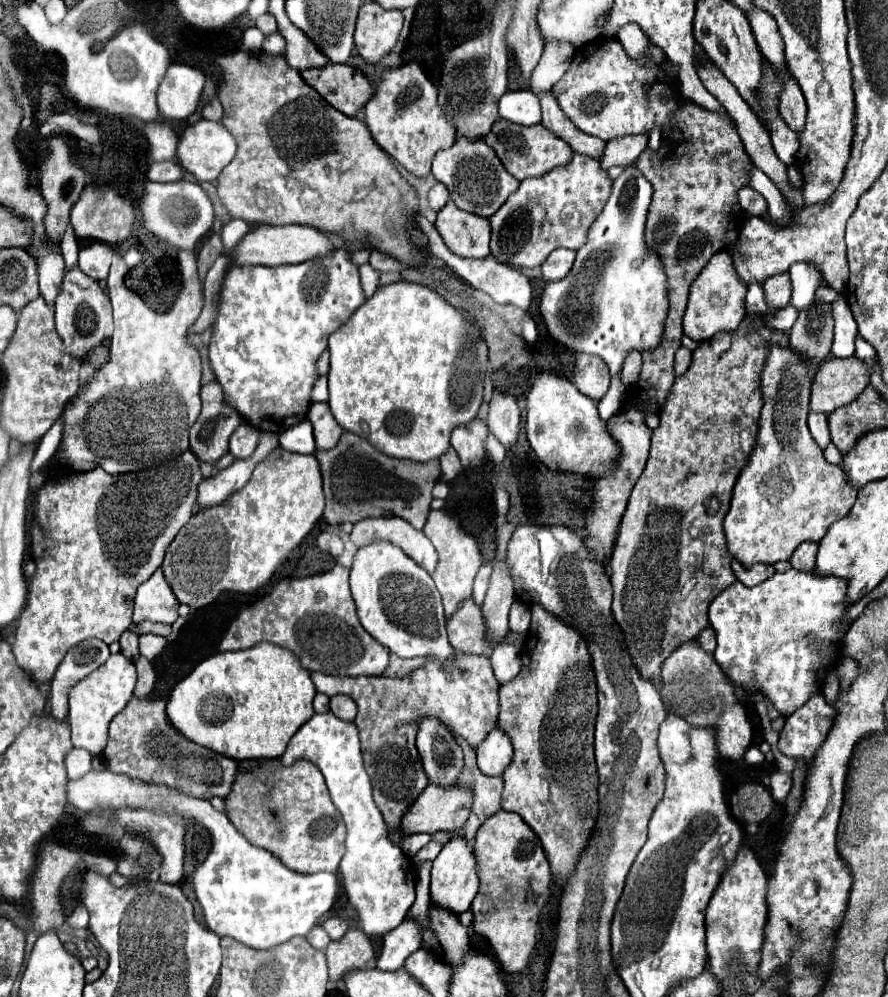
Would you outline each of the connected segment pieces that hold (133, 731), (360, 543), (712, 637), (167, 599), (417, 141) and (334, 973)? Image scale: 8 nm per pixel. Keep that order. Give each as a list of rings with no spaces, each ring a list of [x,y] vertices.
[[[132,698],[128,706],[110,722],[108,746],[104,750],[104,758],[110,764],[108,770],[154,784],[168,784],[194,798],[224,798],[234,782],[238,768],[236,760],[180,738],[180,734],[168,726],[164,706],[166,698]]]
[[[368,518],[354,524],[350,532],[350,540],[356,548],[364,548],[372,542],[390,542],[398,546],[406,556],[410,556],[418,566],[422,566],[428,574],[434,574],[438,564],[436,550],[432,542],[414,526],[404,522],[402,518]]]
[[[712,628],[704,629],[698,636],[698,641],[700,642],[700,646],[706,652],[713,653],[716,648],[716,635]]]
[[[158,568],[144,584],[138,586],[134,604],[134,624],[140,622],[160,622],[174,624],[178,618],[178,606],[174,592],[166,584],[162,570]]]
[[[416,62],[386,70],[364,112],[374,142],[418,178],[430,174],[430,164],[436,152],[450,148],[456,142],[456,130],[446,122],[444,112],[436,102],[436,86],[426,78]]]
[[[350,928],[344,938],[326,948],[330,980],[340,980],[348,970],[376,968],[376,952],[370,938],[360,928]]]

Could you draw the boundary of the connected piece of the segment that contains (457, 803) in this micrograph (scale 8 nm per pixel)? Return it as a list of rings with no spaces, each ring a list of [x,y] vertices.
[[[428,784],[426,790],[416,798],[416,802],[406,810],[406,814],[402,816],[400,822],[400,830],[404,834],[418,834],[418,832],[426,832],[426,834],[434,834],[438,830],[448,830],[448,832],[456,832],[462,828],[462,824],[466,822],[468,814],[470,814],[470,806],[472,806],[472,794],[468,788],[464,786],[452,786],[452,788],[442,788],[436,784]]]

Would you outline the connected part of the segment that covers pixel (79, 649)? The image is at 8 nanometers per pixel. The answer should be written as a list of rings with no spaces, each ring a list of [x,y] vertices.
[[[96,638],[76,644],[66,654],[66,658],[56,670],[56,676],[52,680],[52,694],[50,694],[50,708],[58,720],[68,716],[70,688],[76,686],[76,682],[84,680],[88,674],[92,674],[100,664],[104,664],[108,656],[110,656],[108,646]]]

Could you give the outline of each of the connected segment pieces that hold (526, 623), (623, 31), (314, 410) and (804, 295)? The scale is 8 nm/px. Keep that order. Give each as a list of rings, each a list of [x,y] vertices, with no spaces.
[[[512,606],[510,610],[510,630],[526,632],[530,628],[530,610],[526,606]]]
[[[628,24],[628,26],[622,26],[620,28],[620,34],[618,34],[618,40],[622,40],[622,46],[626,50],[626,54],[636,60],[636,58],[642,58],[646,52],[648,52],[648,46],[652,44],[652,40],[640,30],[640,26],[636,24]]]
[[[314,402],[308,410],[308,416],[306,416],[312,426],[314,426],[314,438],[316,438],[316,448],[320,450],[328,450],[332,446],[336,446],[340,434],[342,434],[342,428],[340,424],[334,420],[332,412],[330,412],[330,406],[326,402]]]
[[[796,262],[788,268],[792,282],[792,306],[796,310],[804,310],[814,302],[814,294],[822,284],[820,268],[812,262]]]

